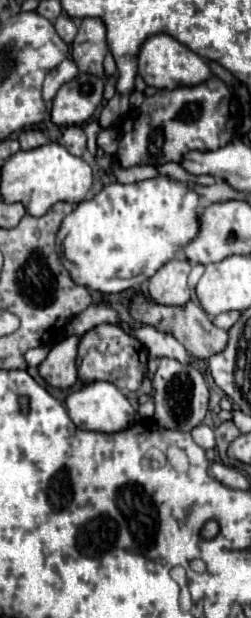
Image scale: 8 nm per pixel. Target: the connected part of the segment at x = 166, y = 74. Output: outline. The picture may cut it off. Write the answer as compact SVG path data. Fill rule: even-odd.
M154 34L144 40L144 44L140 46L140 52L138 52L138 74L144 78L144 82L148 86L168 88L168 90L188 86L188 84L192 86L192 84L204 82L206 78L212 76L210 68L198 54L194 54L190 48L182 46L178 40L174 40L168 34Z

